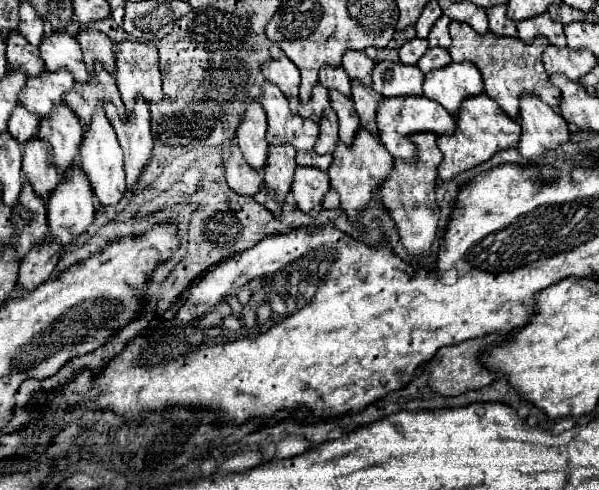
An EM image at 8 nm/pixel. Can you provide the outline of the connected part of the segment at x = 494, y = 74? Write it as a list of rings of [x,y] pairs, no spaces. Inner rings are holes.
[[[458,21],[450,23],[450,35],[452,35],[452,45],[448,51],[452,61],[472,61],[484,77],[486,93],[492,99],[496,99],[496,103],[504,109],[508,117],[516,119],[522,91],[534,93],[544,103],[558,107],[560,89],[550,83],[548,73],[544,71],[544,65],[542,65],[542,53],[548,47],[548,39],[538,35],[532,43],[524,43],[518,37],[512,37],[512,39],[498,37],[498,35],[492,35],[490,31],[486,35],[478,35],[476,31],[472,31],[472,27],[468,27],[468,23],[458,23]]]

